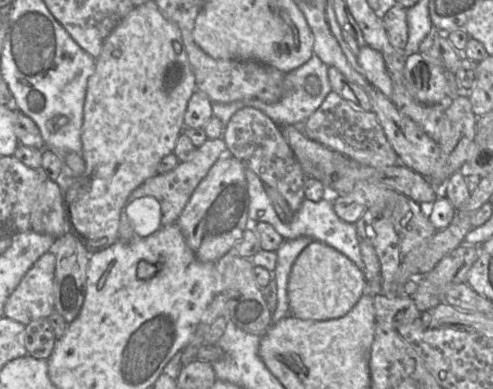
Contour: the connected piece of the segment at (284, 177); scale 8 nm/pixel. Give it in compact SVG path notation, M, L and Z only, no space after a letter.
M244 107L238 110L224 127L222 135L227 150L246 169L253 171L264 185L276 189L287 201L293 213L303 202L305 174L286 142L279 125L259 109Z

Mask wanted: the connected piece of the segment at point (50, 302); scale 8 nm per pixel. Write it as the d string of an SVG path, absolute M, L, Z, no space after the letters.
M49 250L31 266L4 305L4 316L28 325L55 311L55 255Z

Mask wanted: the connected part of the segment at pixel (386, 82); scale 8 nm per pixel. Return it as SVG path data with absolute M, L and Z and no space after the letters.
M365 45L356 55L356 60L369 83L390 99L392 95L392 82L387 73L382 54Z

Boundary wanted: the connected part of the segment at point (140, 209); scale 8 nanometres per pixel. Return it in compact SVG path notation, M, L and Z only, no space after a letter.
M146 196L128 203L126 212L140 237L152 235L160 229L161 208L154 197Z

